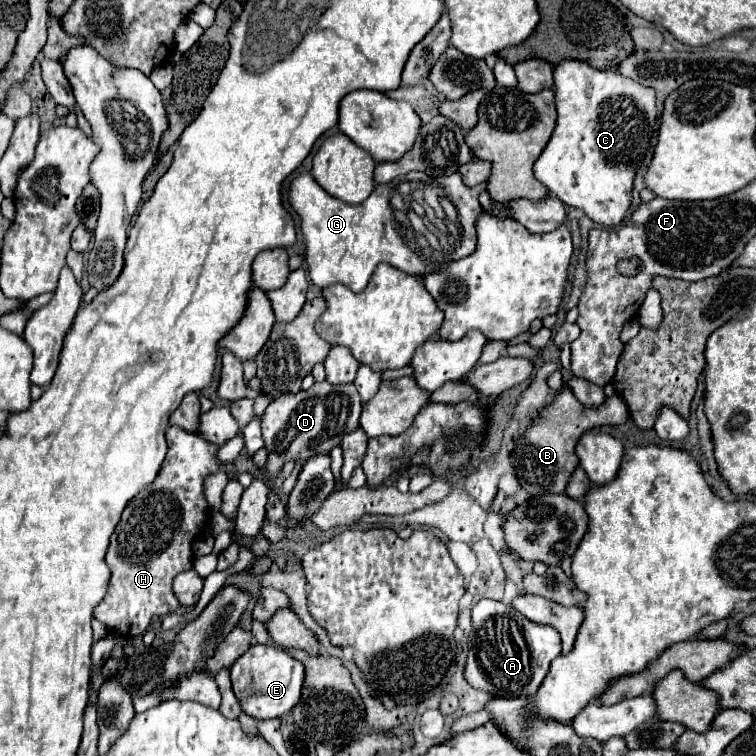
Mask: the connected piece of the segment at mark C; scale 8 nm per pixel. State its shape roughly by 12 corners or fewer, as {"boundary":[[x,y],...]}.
{"boundary":[[554,68],[556,130],[534,176],[620,226],[658,130],[656,90]]}

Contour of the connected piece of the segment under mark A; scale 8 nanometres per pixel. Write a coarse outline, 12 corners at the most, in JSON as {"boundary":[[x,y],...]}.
{"boundary":[[496,600],[472,610],[464,676],[532,698],[560,634]]}

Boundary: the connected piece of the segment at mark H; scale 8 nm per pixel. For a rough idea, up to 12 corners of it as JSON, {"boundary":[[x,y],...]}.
{"boundary":[[170,426],[152,490],[110,538],[102,626],[128,638],[180,608],[172,580],[210,528],[204,480],[236,464]]}

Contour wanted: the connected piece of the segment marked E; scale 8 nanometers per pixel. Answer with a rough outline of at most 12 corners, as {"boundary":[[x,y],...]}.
{"boundary":[[276,644],[232,664],[232,690],[256,720],[288,716],[304,666]]}

